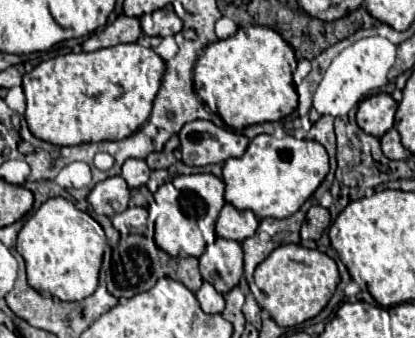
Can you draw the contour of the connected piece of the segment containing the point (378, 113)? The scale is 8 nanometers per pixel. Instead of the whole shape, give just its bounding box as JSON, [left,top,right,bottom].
[356,93,398,137]

